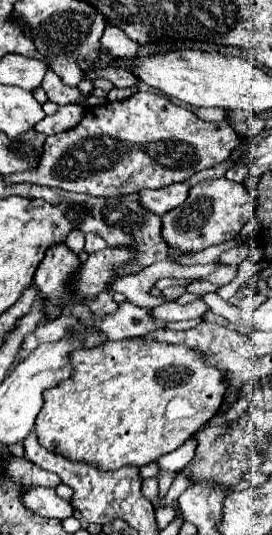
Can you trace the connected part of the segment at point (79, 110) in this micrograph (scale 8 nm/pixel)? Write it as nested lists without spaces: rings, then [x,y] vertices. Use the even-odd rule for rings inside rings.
[[[76,103],[64,105],[54,115],[44,117],[34,129],[38,129],[40,133],[46,133],[46,135],[62,133],[62,131],[72,129],[74,125],[78,125],[78,121],[82,119],[82,113],[84,113],[84,107],[82,105],[76,105]]]

